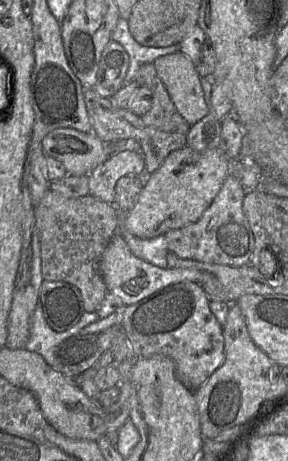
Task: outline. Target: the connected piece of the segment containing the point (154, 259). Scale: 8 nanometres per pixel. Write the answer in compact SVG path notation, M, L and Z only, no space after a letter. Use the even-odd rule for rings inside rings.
M112 205L116 211L117 227L125 239L131 252L138 258L143 259L157 267L167 268L167 240L164 235L150 239L141 239L132 235L124 227L127 212L121 212L117 206Z

